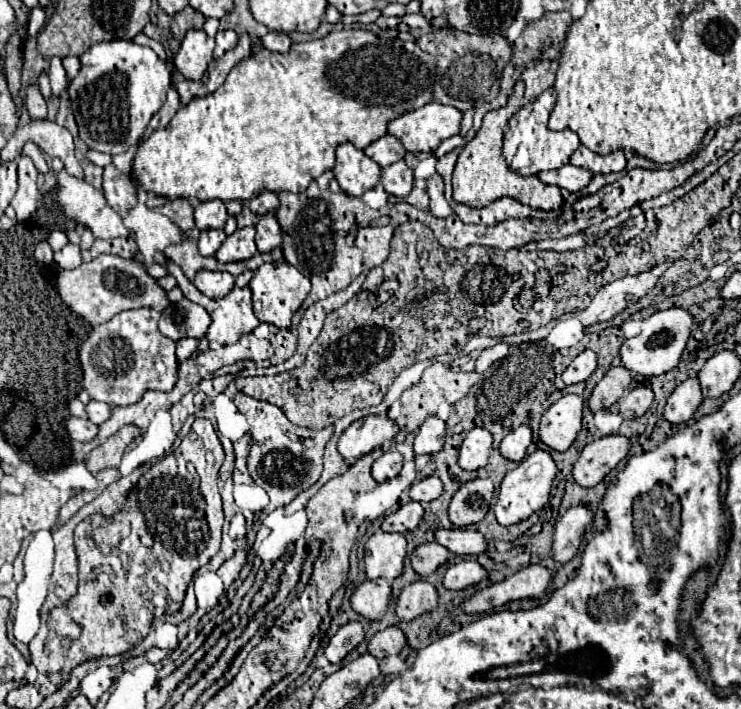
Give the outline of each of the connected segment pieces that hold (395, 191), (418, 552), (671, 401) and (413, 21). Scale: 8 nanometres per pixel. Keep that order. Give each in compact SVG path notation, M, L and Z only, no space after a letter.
M397 161L381 171L381 185L389 195L405 197L411 193L413 187L413 171L407 167L405 161Z
M423 543L419 547L415 547L415 551L411 553L411 565L413 569L421 575L421 577L427 577L431 575L437 567L445 565L453 555L439 543Z
M691 377L675 387L671 397L667 399L667 405L663 409L663 417L673 425L685 423L693 417L701 399L703 399L703 395L699 389L699 381L695 377Z
M405 14L401 17L401 21L408 25L410 28L420 28L424 31L430 31L431 25L427 20L419 14Z

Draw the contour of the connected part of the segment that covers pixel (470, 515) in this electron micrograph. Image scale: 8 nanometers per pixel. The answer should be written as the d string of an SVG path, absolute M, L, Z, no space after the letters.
M471 479L463 483L449 503L449 519L455 527L467 527L479 523L493 499L491 479Z

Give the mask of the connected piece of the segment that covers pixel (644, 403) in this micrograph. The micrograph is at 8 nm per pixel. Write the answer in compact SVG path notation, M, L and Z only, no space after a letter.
M635 387L619 401L619 415L623 419L641 417L653 403L653 391L649 387Z

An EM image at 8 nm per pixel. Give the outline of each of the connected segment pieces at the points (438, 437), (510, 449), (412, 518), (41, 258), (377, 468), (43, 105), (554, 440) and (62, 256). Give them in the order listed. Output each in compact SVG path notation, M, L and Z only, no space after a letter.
M431 415L423 421L415 435L415 455L425 455L425 453L437 453L441 451L445 441L445 423Z
M521 425L517 429L513 429L499 445L499 451L505 459L509 461L523 461L525 453L527 453L527 447L531 443L531 429L527 425Z
M409 501L407 505L403 505L399 511L387 515L381 523L381 529L383 531L389 531L389 533L407 533L411 529L415 529L423 517L423 507L421 503L415 503L415 501Z
M41 241L37 247L35 247L35 261L39 265L51 265L53 263L53 251L49 247L47 241Z
M387 451L373 463L371 473L373 473L373 479L381 483L397 477L401 473L401 467L403 467L403 455L399 451Z
M33 83L33 85L27 87L25 107L27 107L31 119L45 119L47 117L47 101L43 99L37 83Z
M563 395L543 413L539 423L539 439L555 451L569 449L581 429L581 415L583 397Z
M67 243L61 251L55 253L55 263L61 269L75 269L77 265L83 263L83 255L81 255L81 247L75 243Z

